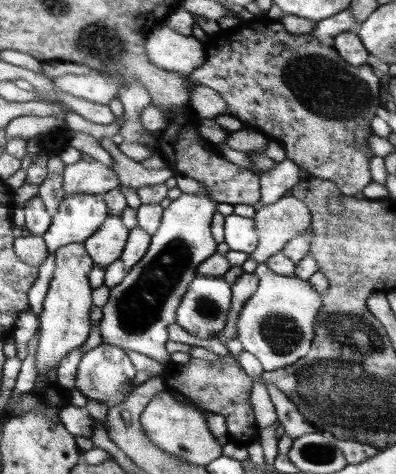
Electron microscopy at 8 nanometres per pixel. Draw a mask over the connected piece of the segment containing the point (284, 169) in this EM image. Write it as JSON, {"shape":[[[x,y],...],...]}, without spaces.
{"shape":[[[284,159],[270,169],[260,173],[261,199],[253,204],[254,210],[272,204],[286,195],[295,186],[302,174],[302,169],[292,160]]]}

